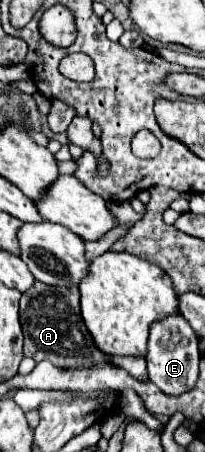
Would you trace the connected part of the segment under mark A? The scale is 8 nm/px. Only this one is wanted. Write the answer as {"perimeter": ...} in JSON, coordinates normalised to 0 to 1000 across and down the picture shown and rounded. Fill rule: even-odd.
{"perimeter":[[[166,624],[107,650],[98,664],[98,712],[117,735],[117,788],[166,796],[244,796],[263,810],[312,819],[371,819],[420,805],[468,805],[527,796],[527,783],[449,757],[429,726],[410,721],[390,695],[390,646],[380,637],[293,642],[283,633],[234,633],[215,624]]]}

